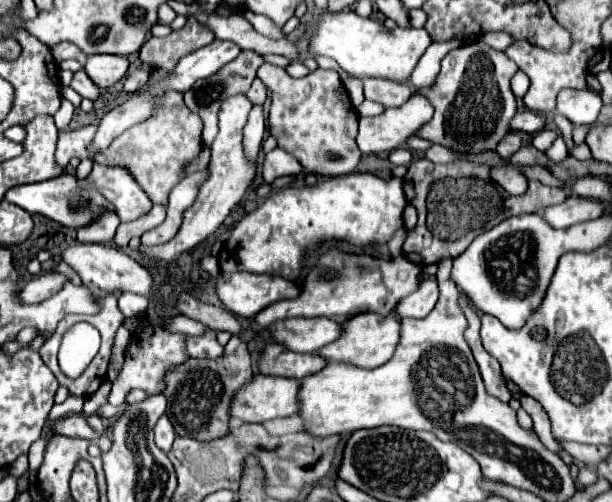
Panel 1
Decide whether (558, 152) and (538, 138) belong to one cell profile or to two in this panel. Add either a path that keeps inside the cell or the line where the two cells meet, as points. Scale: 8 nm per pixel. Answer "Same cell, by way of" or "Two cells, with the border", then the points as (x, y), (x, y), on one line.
Two cells, with the border (545, 152), (547, 152), (553, 146), (553, 143), (558, 139), (559, 133)

